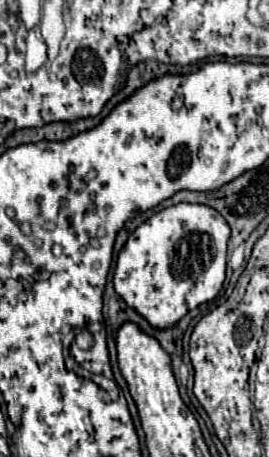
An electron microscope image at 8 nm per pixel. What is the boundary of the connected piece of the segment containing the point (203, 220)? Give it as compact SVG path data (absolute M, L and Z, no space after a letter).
M178 203L154 213L144 221L126 241L124 249L116 259L114 269L114 289L134 307L142 317L150 321L152 327L168 327L180 321L188 313L186 299L196 299L196 307L218 295L226 273L226 243L230 239L230 225L220 217L220 213L208 205Z

